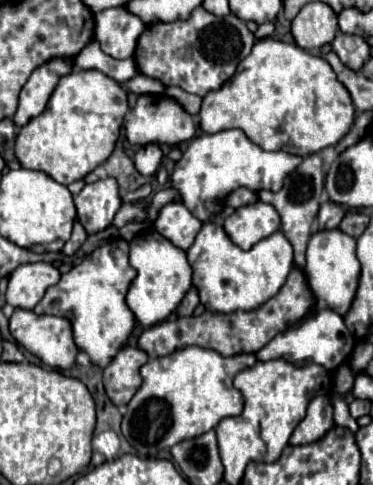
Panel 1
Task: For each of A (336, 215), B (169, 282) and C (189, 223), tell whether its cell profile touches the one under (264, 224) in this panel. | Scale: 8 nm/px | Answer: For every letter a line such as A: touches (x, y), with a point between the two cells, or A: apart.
A: apart
B: apart
C: apart

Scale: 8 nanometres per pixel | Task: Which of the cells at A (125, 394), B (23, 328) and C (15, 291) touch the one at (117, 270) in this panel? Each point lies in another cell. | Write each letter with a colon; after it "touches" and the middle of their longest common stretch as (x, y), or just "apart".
A: touches (115, 355)
B: touches (67, 320)
C: touches (45, 291)

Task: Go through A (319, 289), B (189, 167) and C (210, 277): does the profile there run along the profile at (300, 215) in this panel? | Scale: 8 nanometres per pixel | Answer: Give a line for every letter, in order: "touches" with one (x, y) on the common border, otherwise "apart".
A: touches (306, 248)
B: touches (283, 181)
C: touches (291, 245)

